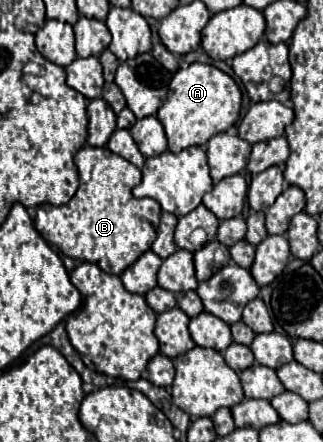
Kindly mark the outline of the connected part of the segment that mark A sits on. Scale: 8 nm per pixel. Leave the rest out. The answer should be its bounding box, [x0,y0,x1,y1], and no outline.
[157,63,241,153]

